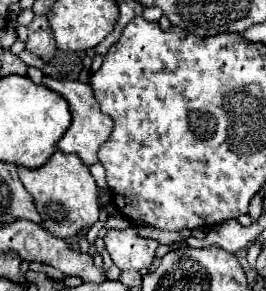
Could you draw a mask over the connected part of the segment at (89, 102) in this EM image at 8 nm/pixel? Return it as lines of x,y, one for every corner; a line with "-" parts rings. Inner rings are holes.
44,76
42,80
44,86
48,86
50,90
58,92
68,104
70,104
70,114
72,114
72,122
70,122
70,128
64,132
64,136
58,140
58,148
62,152
74,152
82,158
82,162
86,166
98,162
98,148
102,146
102,142
108,138
108,134
112,132
112,126
114,122
100,112
100,106
92,94
92,88
90,84
82,84
78,80
54,80
50,76

